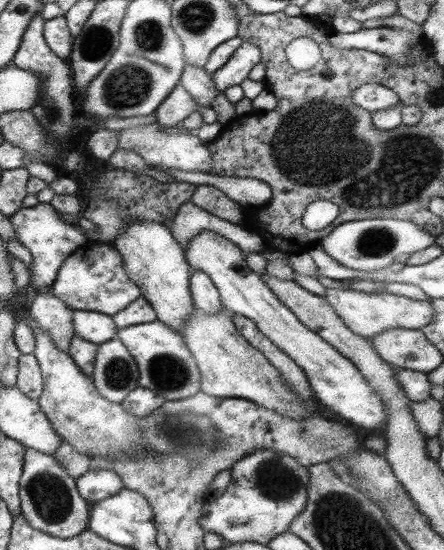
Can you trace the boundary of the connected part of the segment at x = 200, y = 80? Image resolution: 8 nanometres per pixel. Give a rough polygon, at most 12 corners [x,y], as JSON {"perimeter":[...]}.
{"perimeter":[[185,64],[179,84],[200,106],[216,94],[211,76]]}

